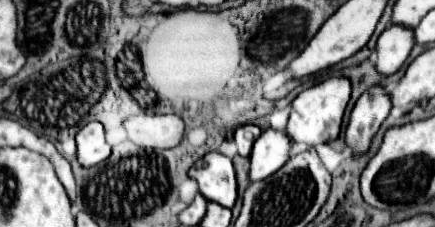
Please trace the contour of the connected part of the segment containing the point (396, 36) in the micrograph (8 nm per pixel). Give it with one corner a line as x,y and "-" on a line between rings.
392,24
388,26
380,38
378,38
378,60
376,68
382,74
394,74
400,70
400,66
410,56
410,50
414,48
414,30
406,28
404,24

